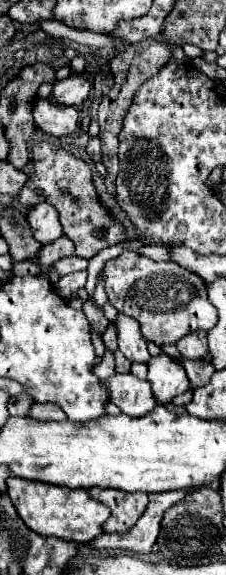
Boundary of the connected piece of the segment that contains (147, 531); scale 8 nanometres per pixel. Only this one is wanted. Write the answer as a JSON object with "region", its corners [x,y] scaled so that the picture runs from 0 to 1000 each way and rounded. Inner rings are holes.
{"region":[[[739,854],[730,861],[659,861],[659,878],[642,892],[615,899],[615,906],[553,927],[456,927],[429,937],[394,944],[403,955],[456,958],[456,955],[553,955],[588,962],[668,962],[677,944],[704,930],[704,913],[721,903],[721,892],[819,864],[827,854]]]}

